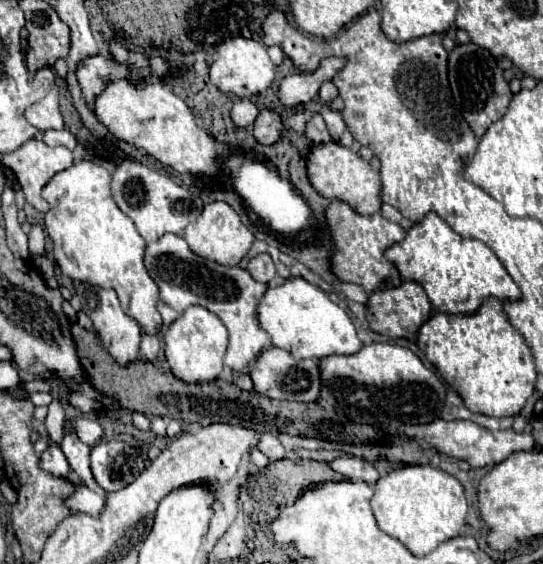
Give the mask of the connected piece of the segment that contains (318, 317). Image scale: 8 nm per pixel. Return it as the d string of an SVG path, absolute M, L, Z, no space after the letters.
M294 277L280 287L270 287L258 307L258 319L264 331L270 335L272 345L286 349L294 359L324 359L328 355L354 355L360 351L362 341L356 335L356 327L348 313L338 307L316 285Z

